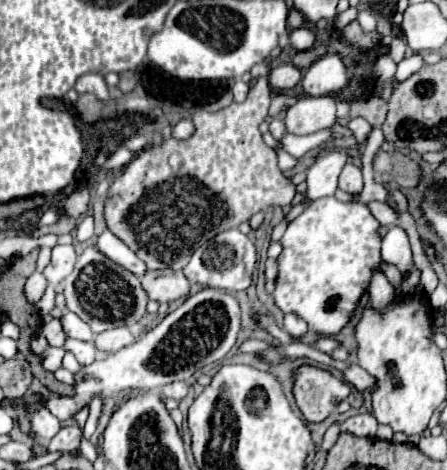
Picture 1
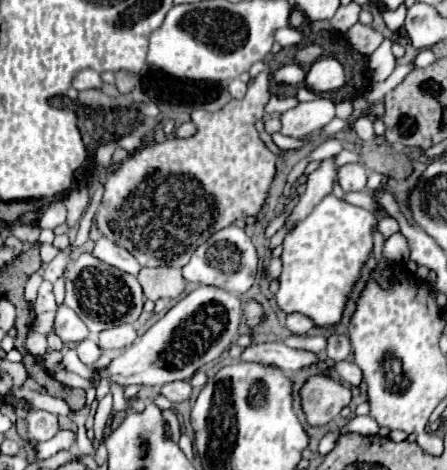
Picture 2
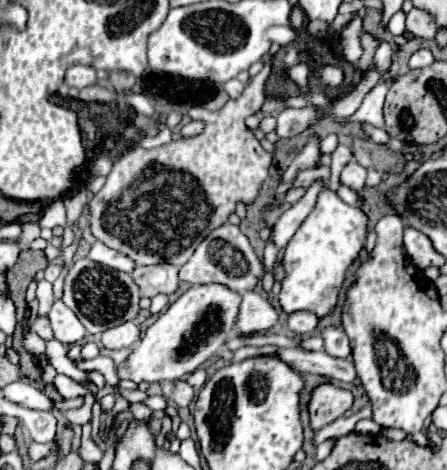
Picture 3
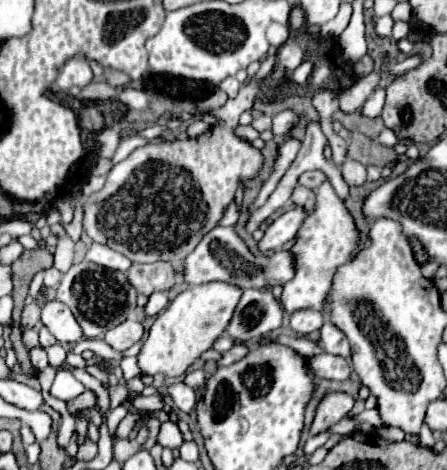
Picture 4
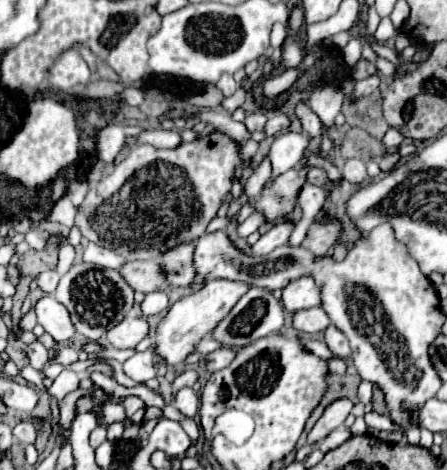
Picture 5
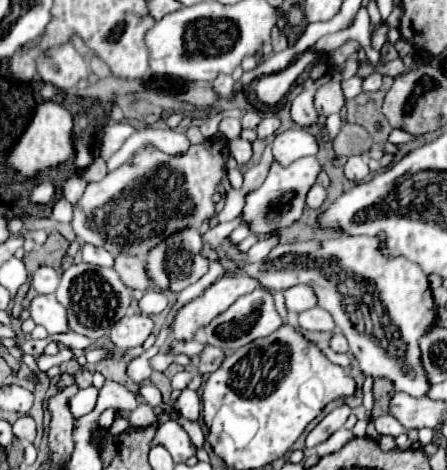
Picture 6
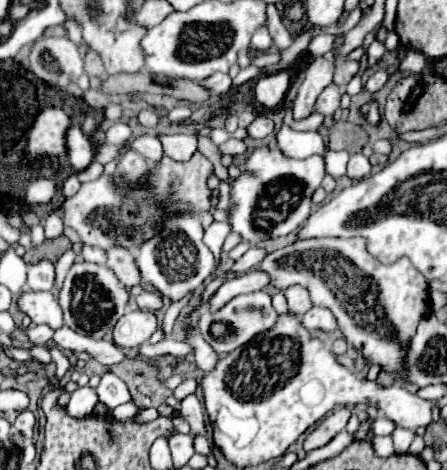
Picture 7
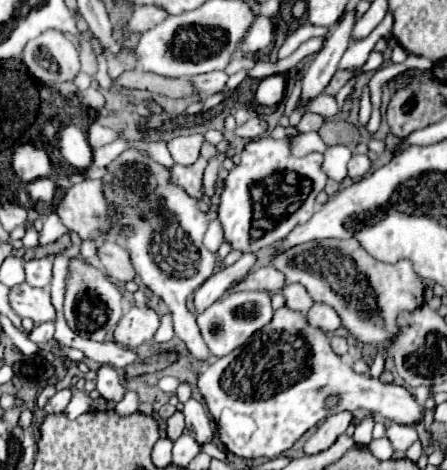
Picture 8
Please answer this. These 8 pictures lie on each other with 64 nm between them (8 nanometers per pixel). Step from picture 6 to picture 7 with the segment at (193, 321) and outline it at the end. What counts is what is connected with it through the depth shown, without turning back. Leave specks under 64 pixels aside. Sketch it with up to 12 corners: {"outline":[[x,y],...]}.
{"outline":[[254,268],[226,280],[210,308],[222,308],[238,294],[272,284],[270,274]]}

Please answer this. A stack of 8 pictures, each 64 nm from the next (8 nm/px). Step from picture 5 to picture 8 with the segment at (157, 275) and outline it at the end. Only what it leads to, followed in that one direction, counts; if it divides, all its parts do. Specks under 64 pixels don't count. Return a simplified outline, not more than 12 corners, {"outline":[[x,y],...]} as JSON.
{"outline":[[114,240],[98,246],[100,266],[118,282],[134,278],[128,252]]}

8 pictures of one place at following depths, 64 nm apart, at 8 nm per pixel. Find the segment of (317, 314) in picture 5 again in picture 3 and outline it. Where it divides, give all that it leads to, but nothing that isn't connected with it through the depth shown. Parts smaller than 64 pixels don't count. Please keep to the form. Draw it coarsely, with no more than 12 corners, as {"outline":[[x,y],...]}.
{"outline":[[294,312],[288,328],[296,334],[308,334],[318,326],[312,312]]}

